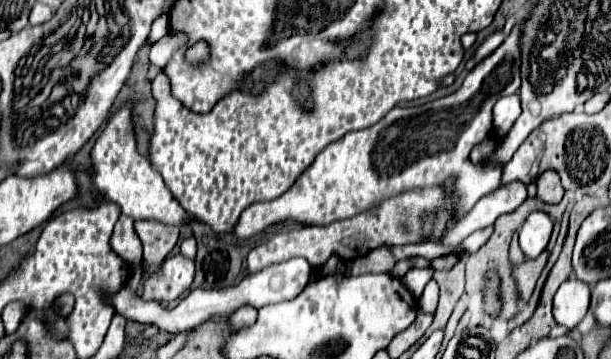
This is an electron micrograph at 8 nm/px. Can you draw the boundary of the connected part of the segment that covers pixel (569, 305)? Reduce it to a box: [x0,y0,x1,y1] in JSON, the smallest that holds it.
[554,276,590,330]

